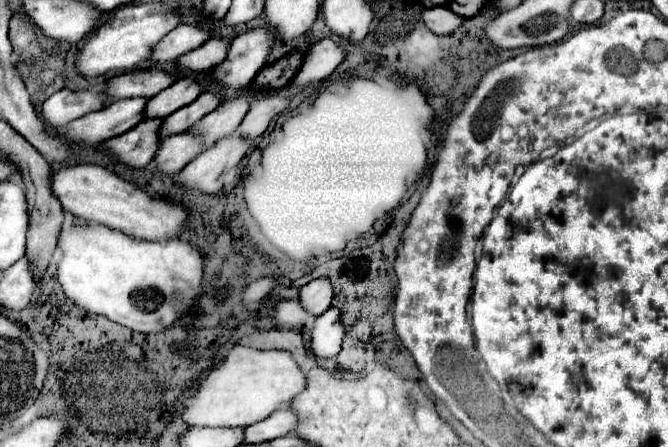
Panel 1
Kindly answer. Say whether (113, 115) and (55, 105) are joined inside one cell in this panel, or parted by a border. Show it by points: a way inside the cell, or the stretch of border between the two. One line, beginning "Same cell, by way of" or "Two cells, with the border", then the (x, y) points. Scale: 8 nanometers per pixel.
Two cells, with the border (56, 131), (58, 128), (68, 125), (71, 121), (79, 119), (79, 117), (83, 117), (87, 113), (104, 109), (104, 106)

